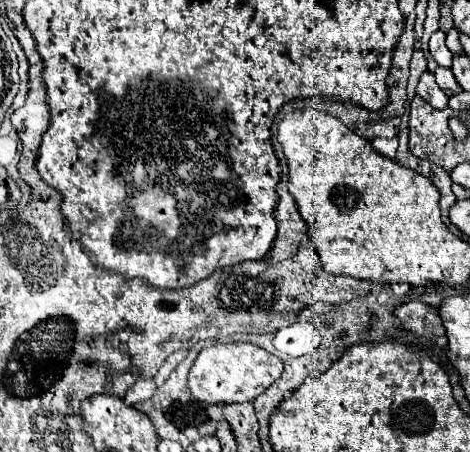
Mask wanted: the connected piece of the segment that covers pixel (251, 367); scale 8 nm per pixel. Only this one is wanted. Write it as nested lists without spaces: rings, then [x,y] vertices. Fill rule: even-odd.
[[[217,343],[195,359],[189,371],[189,391],[201,403],[243,403],[253,401],[283,373],[283,361],[253,343]]]

